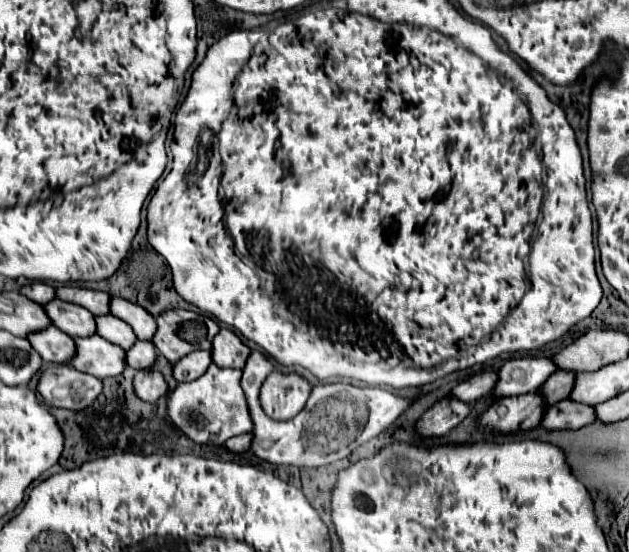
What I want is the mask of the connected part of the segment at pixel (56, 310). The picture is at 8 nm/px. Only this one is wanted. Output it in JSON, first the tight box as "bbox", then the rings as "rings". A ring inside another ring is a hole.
{"bbox":[46,298,94,336],"rings":[[[58,298],[50,300],[50,304],[46,306],[46,316],[50,316],[52,326],[56,326],[58,330],[66,332],[68,336],[92,336],[94,334],[94,316],[82,308],[82,306],[74,306],[70,302],[62,302]]]}

